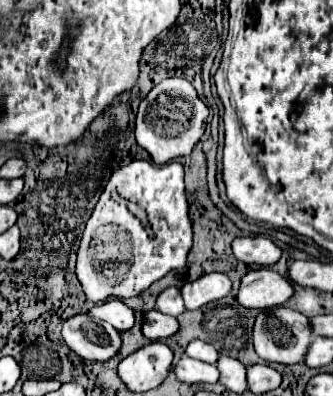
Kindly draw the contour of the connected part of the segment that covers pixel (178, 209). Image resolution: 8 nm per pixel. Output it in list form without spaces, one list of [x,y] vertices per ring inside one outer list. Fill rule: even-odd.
[[[133,161],[125,167],[119,167],[111,175],[85,225],[77,251],[77,279],[87,299],[99,303],[113,297],[137,297],[169,271],[183,269],[187,265],[193,229],[183,177],[185,171],[181,163],[157,167],[151,161]],[[105,235],[123,235],[123,239],[131,245],[131,265],[127,265],[127,273],[123,273],[123,281],[119,281],[119,285],[107,285],[107,281],[99,281],[99,275],[103,273],[103,257],[109,257],[113,249],[113,245],[105,243],[117,243],[117,237]]]

